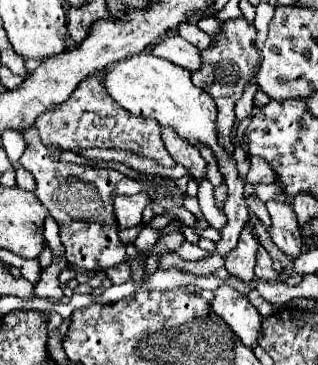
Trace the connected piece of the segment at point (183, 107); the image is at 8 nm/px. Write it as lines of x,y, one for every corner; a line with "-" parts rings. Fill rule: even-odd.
148,50
132,56
132,60
122,60
116,64
116,68
112,68
110,72
106,72
104,78
104,86
108,90
108,94
124,108
128,108
134,116
142,116
142,118
154,118
158,120
162,126
170,126
176,134
180,134
184,140
188,140
192,146
206,146
212,150
214,160
218,164
220,174
224,176
224,184
228,186
228,198
224,204
224,214
228,218
226,226
220,230
220,240
216,242
214,252
208,258
202,260
182,260
176,254
160,254
158,262
160,268
178,268
184,272
192,272
192,274
200,274
200,276
212,276
218,268
224,266
224,256
236,248
240,232
248,220
248,210
244,206
242,194
244,194
244,180
238,176
236,170
236,162
234,156
228,154
224,150
224,146
218,142
218,130
216,130
216,104
212,100
212,96
208,92
204,92
202,88
194,86
190,80
190,72
164,60
158,58
154,54
150,54

